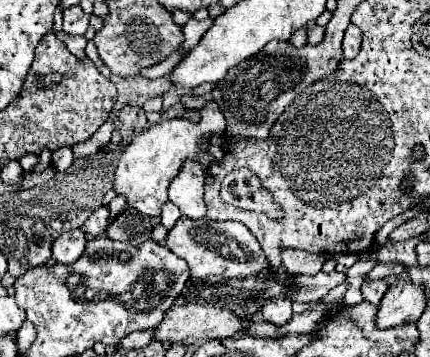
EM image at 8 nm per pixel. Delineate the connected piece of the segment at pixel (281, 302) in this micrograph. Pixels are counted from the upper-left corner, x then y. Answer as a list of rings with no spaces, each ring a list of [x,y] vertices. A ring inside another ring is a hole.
[[[281,295],[281,297],[275,297],[275,299],[269,299],[263,307],[261,307],[261,313],[263,313],[263,319],[269,321],[269,323],[275,323],[275,325],[283,325],[291,319],[293,311],[291,311],[291,299]]]

